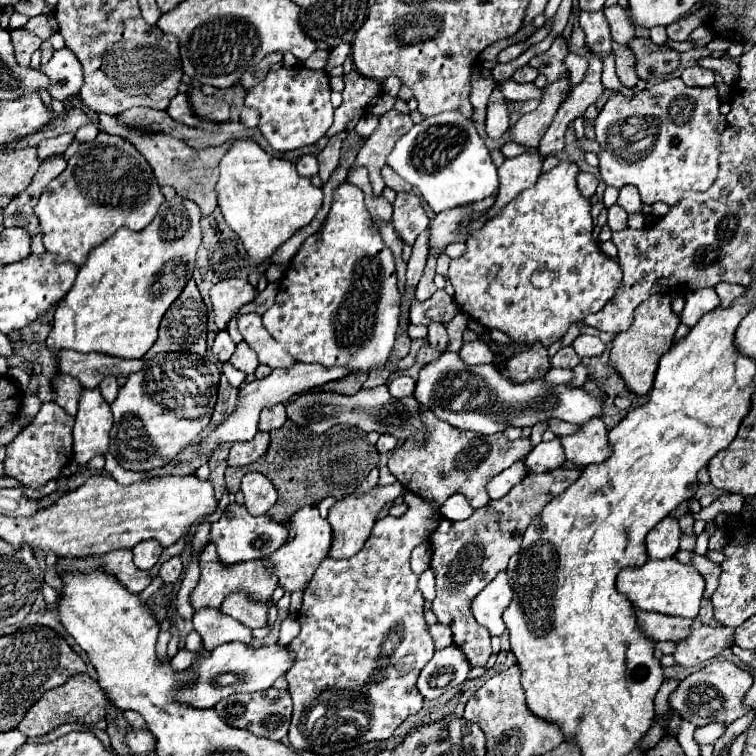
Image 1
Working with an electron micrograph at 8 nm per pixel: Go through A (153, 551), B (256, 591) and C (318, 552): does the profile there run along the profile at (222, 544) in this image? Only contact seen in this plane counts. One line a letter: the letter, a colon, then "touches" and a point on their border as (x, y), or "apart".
A: apart
B: touches (236, 562)
C: touches (276, 550)

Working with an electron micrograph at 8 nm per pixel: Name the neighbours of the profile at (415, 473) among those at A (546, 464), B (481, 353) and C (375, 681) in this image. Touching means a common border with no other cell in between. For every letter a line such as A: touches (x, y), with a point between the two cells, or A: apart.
A: touches (528, 454)
B: apart
C: touches (417, 495)

